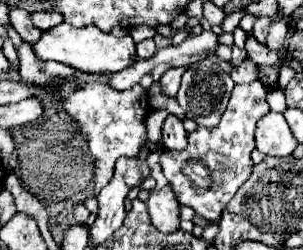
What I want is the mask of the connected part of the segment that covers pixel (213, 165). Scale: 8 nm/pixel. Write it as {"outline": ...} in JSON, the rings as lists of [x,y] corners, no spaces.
{"outline":[[[259,80],[253,84],[237,84],[231,92],[227,110],[223,112],[221,122],[215,128],[197,126],[193,132],[187,134],[189,144],[185,150],[165,150],[161,154],[163,174],[183,206],[191,206],[197,216],[203,216],[211,222],[219,222],[225,204],[233,198],[237,188],[251,176],[255,124],[267,112],[269,104],[265,102],[265,88]]]}

